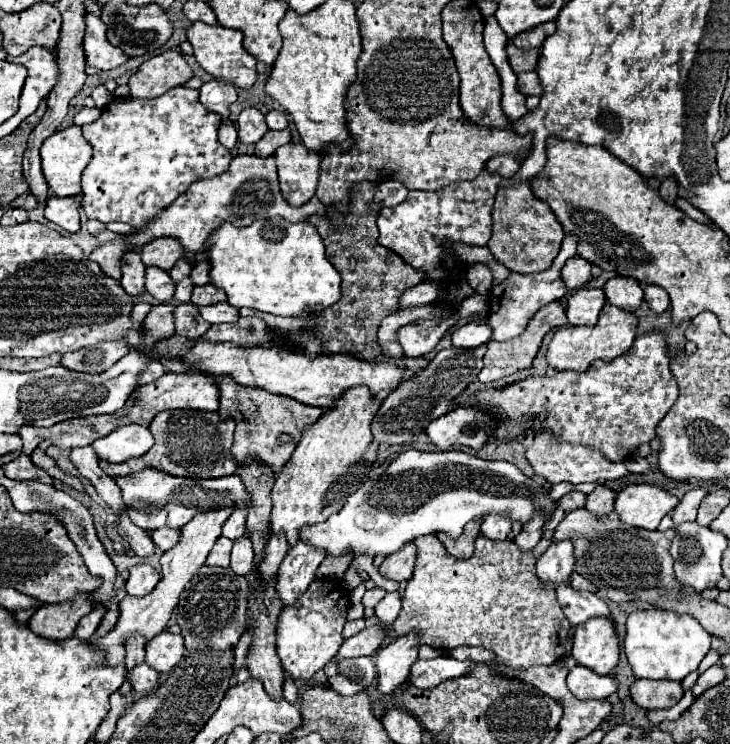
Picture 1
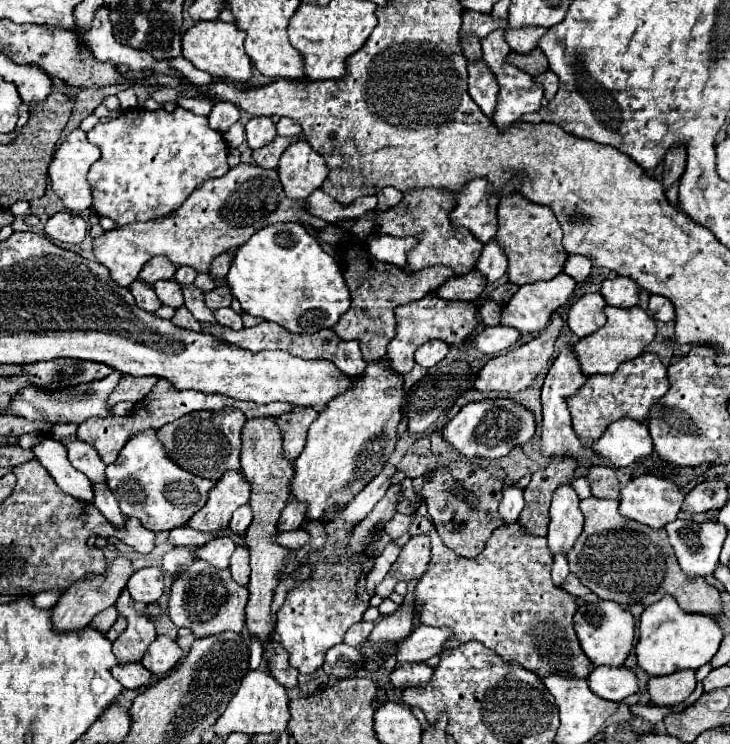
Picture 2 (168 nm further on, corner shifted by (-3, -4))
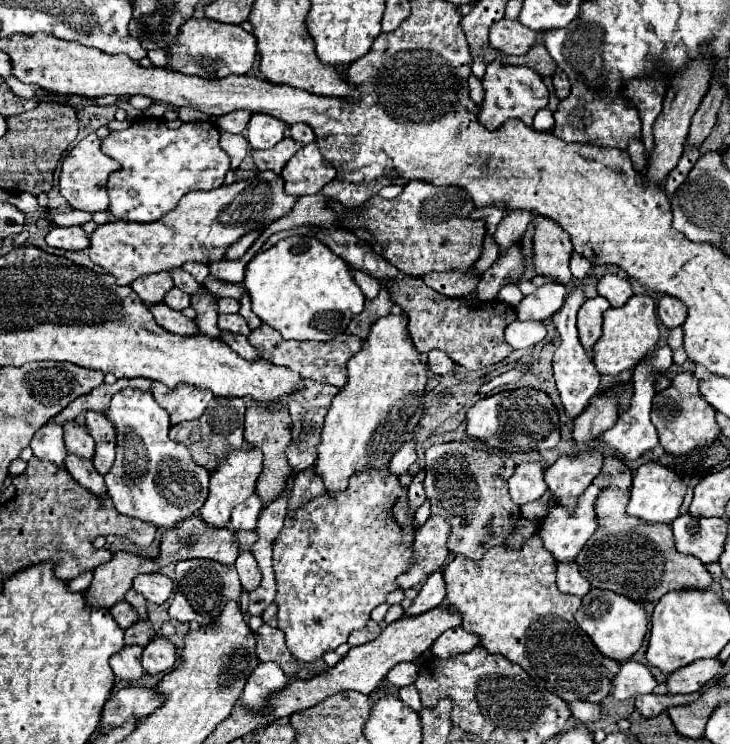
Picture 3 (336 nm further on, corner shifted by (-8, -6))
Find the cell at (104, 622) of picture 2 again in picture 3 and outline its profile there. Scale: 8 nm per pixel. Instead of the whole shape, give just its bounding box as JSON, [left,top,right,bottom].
[111,600,139,630]

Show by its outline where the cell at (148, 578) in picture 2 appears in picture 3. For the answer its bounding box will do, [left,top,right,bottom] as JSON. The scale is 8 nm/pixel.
[133,572,173,604]

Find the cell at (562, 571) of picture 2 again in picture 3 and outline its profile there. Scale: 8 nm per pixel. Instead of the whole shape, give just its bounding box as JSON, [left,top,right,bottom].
[539,484,599,562]

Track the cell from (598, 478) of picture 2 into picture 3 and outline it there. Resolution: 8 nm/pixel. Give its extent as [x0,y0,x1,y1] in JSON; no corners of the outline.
[593,456,633,490]

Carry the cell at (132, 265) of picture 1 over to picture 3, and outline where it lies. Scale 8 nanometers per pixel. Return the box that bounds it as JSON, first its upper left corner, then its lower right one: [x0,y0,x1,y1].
[149,304,201,336]

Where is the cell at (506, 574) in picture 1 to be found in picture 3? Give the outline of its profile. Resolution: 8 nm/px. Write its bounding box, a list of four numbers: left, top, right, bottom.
[443,534,621,702]

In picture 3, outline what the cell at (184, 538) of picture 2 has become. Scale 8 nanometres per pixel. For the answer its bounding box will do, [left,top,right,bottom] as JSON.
[237,532,257,550]

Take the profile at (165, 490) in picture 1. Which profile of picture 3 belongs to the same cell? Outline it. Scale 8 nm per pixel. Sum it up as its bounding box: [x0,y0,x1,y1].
[103,388,209,528]

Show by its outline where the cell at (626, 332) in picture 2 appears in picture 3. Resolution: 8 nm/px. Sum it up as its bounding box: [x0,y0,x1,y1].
[593,294,659,376]

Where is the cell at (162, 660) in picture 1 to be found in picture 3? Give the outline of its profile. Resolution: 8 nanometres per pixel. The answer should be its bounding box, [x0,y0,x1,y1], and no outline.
[141,638,177,674]

